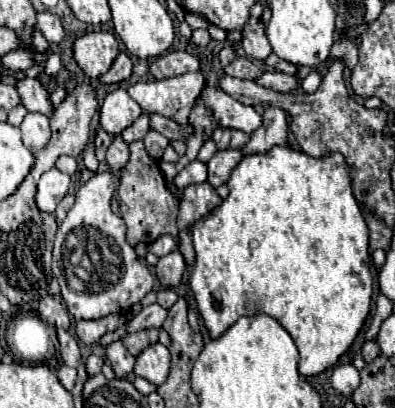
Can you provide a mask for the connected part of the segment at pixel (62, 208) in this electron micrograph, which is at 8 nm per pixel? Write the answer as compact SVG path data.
M69 192L69 194L57 204L57 210L55 210L55 218L57 218L57 222L63 222L63 218L65 218L67 212L69 212L69 208L73 206L73 200L75 200L75 196L73 196L73 192Z

